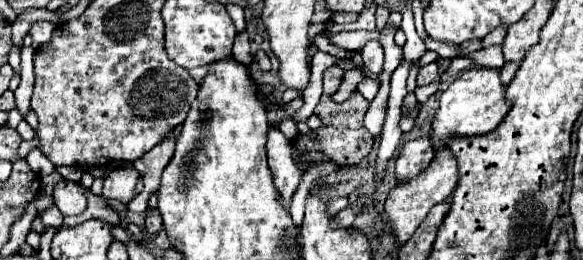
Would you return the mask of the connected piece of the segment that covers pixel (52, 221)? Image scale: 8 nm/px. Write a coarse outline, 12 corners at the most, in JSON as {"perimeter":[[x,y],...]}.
{"perimeter":[[51,204],[39,218],[45,226],[61,226],[63,214]]}

